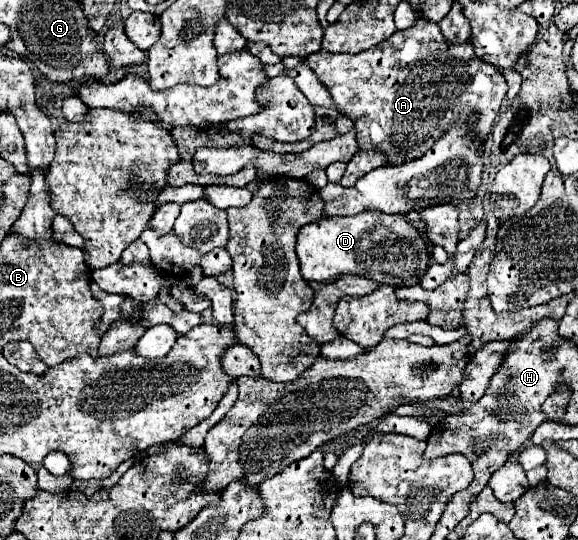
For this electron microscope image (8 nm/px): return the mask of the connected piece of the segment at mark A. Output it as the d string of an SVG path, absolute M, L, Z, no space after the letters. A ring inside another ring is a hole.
M418 18L410 30L358 54L318 50L304 58L318 80L328 88L338 110L354 120L360 150L384 150L388 164L420 158L456 122L478 114L476 138L484 140L506 96L506 80L498 68L474 54L470 42L448 44L440 26ZM334 80L342 80L334 84Z

